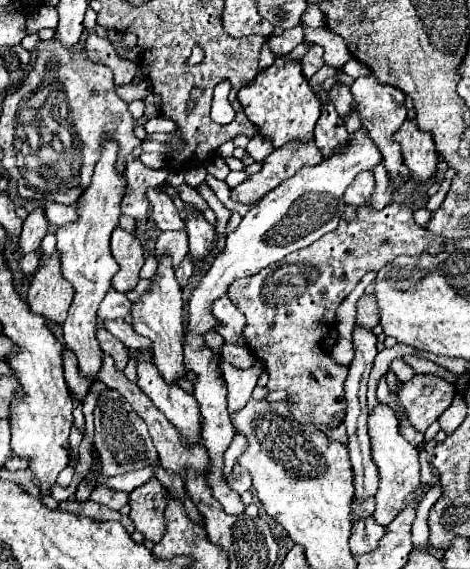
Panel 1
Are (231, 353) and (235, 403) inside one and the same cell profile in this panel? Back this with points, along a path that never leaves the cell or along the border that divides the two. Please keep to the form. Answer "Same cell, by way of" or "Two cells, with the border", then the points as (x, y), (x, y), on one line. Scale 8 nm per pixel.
Two cells, with the border (223, 361), (227, 361), (228, 363), (235, 365), (236, 367), (247, 369), (249, 365), (254, 364), (257, 360)

